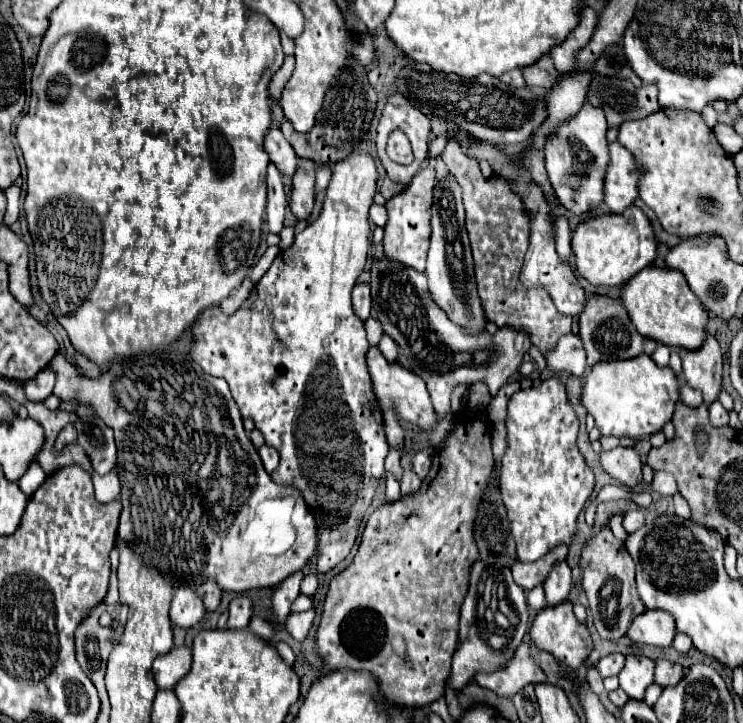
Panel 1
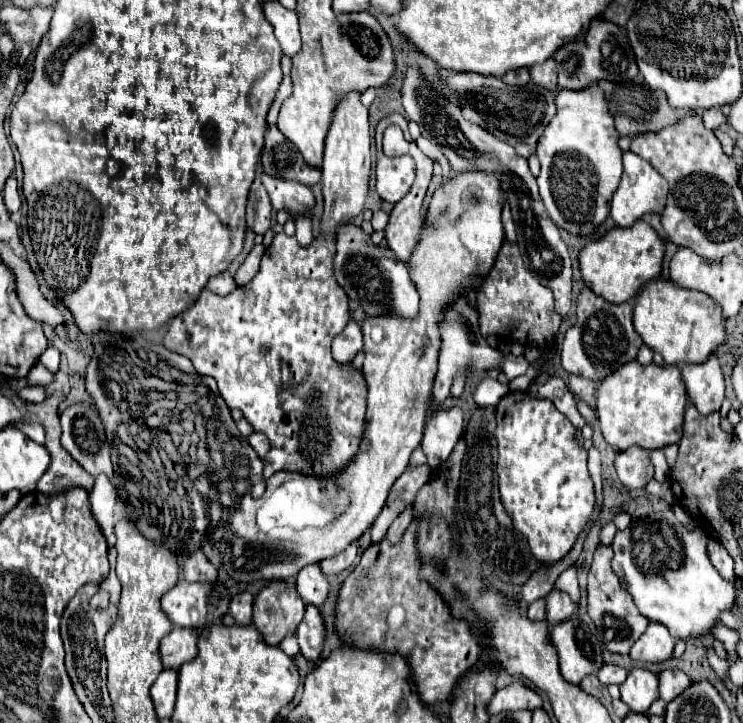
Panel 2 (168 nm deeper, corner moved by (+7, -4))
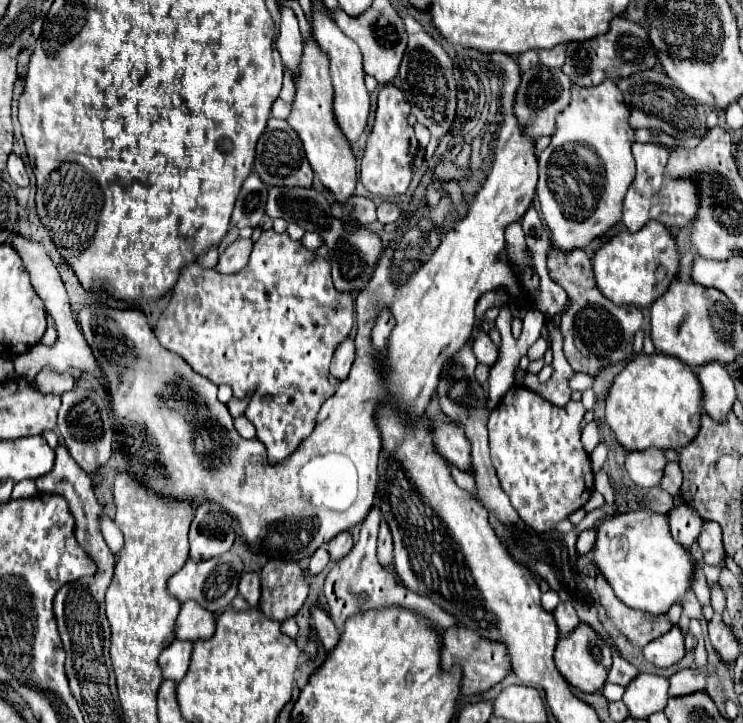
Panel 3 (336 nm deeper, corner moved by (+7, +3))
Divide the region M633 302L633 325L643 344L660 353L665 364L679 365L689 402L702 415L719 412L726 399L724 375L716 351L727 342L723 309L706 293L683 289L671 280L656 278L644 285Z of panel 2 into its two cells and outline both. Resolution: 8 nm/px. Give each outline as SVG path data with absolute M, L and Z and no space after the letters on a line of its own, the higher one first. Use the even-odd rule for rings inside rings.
M656 278L644 285L633 302L633 325L643 344L660 353L665 364L700 364L727 342L723 309L706 293L683 289L671 280Z
M713 354L700 364L686 364L680 367L689 402L702 415L719 412L726 399L724 375L719 359Z

